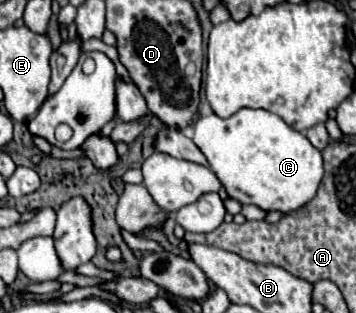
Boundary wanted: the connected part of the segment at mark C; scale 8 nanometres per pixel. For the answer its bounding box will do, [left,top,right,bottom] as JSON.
[192,108,324,214]

